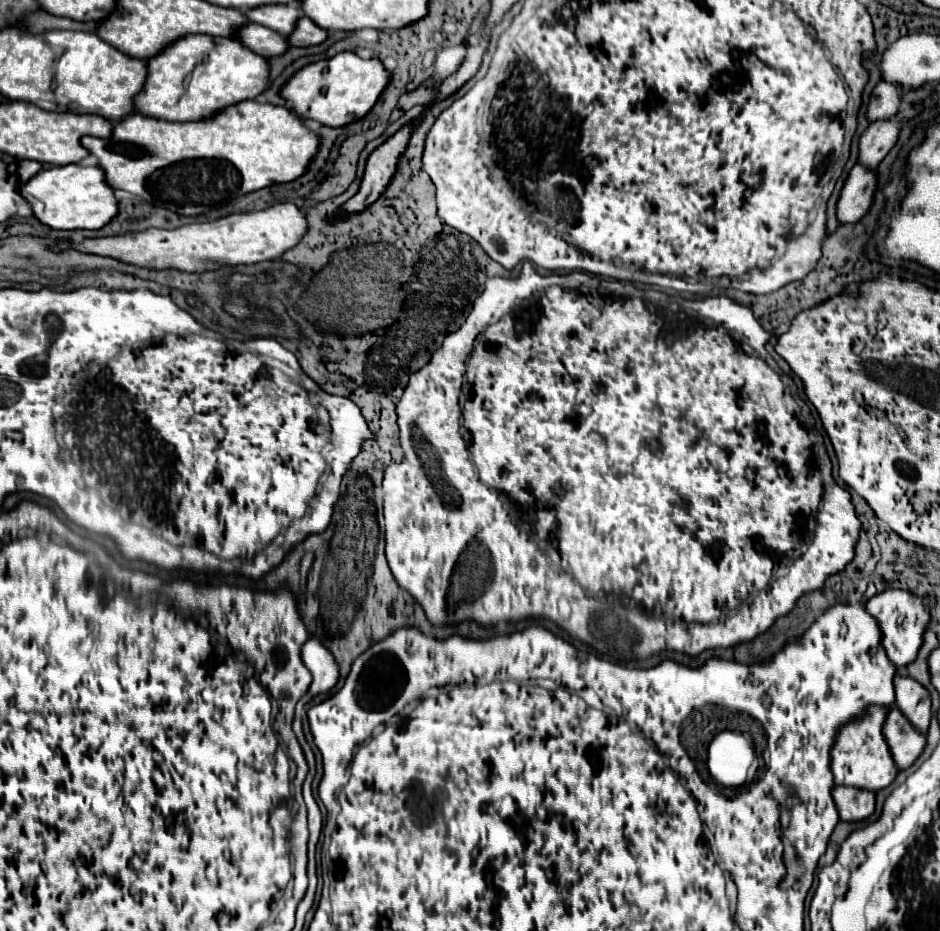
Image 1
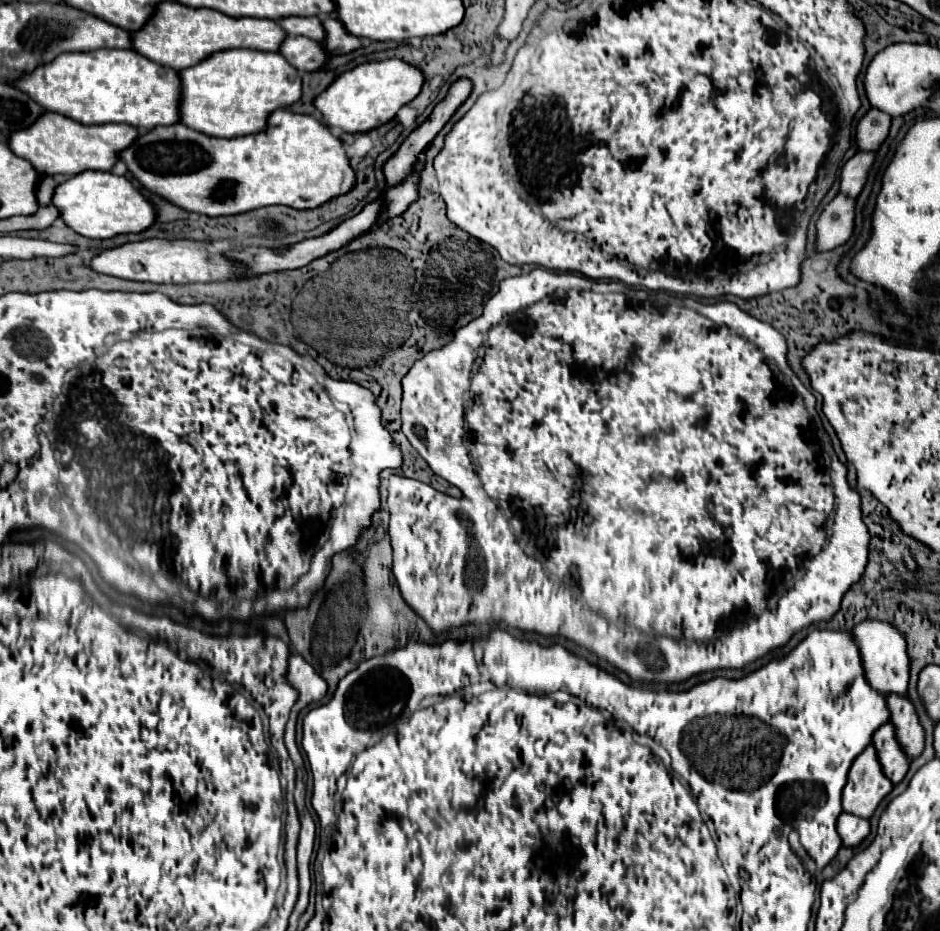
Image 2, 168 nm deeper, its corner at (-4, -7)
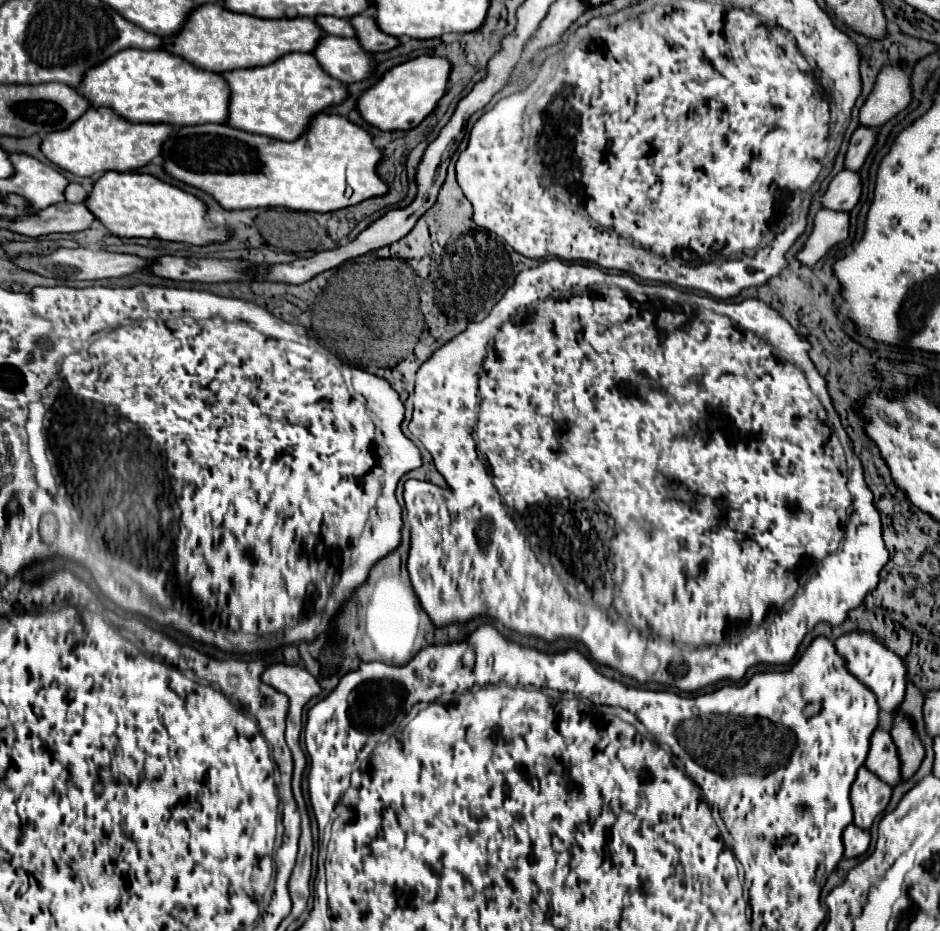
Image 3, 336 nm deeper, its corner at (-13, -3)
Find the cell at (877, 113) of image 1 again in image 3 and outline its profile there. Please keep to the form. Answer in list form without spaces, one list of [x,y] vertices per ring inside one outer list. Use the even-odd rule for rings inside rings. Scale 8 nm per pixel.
[[[856,128],[856,132],[850,138],[848,144],[848,152],[846,152],[846,160],[844,160],[844,168],[858,172],[868,156],[868,152],[872,150],[876,140],[876,132],[870,128]]]

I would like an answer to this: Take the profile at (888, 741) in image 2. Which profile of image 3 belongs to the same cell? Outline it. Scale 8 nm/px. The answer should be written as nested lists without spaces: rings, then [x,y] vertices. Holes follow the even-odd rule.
[[[876,730],[870,738],[870,752],[864,764],[872,774],[880,776],[890,786],[896,786],[900,782],[900,760],[896,756],[896,746],[892,744],[892,738],[884,730]]]

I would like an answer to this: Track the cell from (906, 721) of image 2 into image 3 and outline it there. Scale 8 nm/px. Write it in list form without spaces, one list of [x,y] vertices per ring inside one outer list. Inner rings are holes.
[[[896,720],[896,728],[892,728],[890,734],[898,748],[900,776],[904,782],[910,776],[914,776],[914,772],[920,768],[920,762],[924,758],[924,748],[922,748],[922,742],[916,736],[916,732],[912,732],[912,728],[908,728],[908,724],[900,724],[900,720]]]

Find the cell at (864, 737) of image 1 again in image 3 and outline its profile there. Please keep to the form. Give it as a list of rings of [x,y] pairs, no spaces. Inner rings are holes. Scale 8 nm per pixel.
[[[862,766],[850,790],[854,824],[862,830],[868,830],[874,818],[886,810],[890,796],[892,796],[892,788]]]

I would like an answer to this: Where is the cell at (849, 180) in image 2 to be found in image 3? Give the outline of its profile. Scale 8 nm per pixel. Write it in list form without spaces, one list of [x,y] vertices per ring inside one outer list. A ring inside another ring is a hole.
[[[842,170],[832,178],[828,190],[820,196],[820,204],[826,210],[850,212],[858,204],[860,194],[862,194],[860,176],[856,172]]]

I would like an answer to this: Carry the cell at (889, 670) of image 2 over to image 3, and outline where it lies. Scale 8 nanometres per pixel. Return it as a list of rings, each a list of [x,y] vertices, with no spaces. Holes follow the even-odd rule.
[[[852,632],[852,634],[844,634],[834,642],[836,652],[844,658],[846,670],[856,676],[862,684],[866,684],[866,688],[870,688],[880,704],[880,712],[892,712],[896,710],[896,704],[900,704],[900,700],[904,700],[904,688],[908,684],[906,680],[906,668],[904,662],[894,654],[888,652],[888,648],[884,648],[884,644],[880,644],[876,638],[864,634],[864,632]]]

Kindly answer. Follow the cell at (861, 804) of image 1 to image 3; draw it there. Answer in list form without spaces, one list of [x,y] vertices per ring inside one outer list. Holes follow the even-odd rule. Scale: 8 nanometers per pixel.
[[[850,824],[842,834],[842,842],[844,842],[844,858],[856,858],[868,850],[870,834],[868,830],[860,830],[854,824]]]

